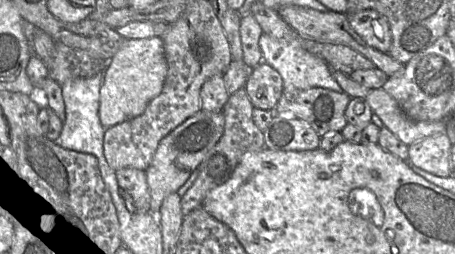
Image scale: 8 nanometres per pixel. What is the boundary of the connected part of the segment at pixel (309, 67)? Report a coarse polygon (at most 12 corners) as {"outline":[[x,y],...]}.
{"outline":[[263,33],[263,61],[283,91],[322,87],[343,92],[326,61],[298,41]]}

